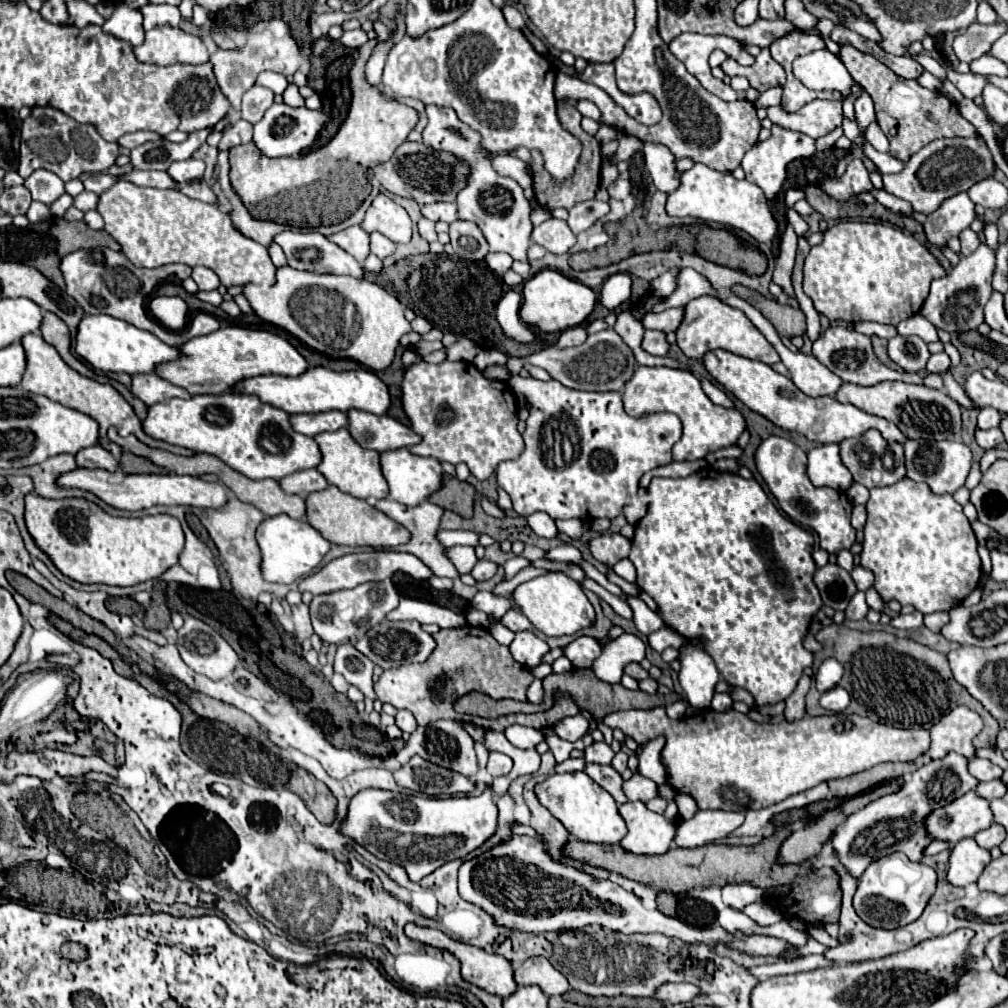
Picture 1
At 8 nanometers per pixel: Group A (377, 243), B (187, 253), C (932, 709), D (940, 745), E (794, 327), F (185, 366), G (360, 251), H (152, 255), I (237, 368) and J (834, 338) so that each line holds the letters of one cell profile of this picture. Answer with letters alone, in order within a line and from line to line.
A
B H
C
D
E
F I
G
J

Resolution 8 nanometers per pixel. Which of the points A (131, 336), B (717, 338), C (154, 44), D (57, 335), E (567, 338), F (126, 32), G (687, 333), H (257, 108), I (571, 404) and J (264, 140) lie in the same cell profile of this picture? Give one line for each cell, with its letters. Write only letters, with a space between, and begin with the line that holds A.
A
B G
C
D
E
F
H
I
J

